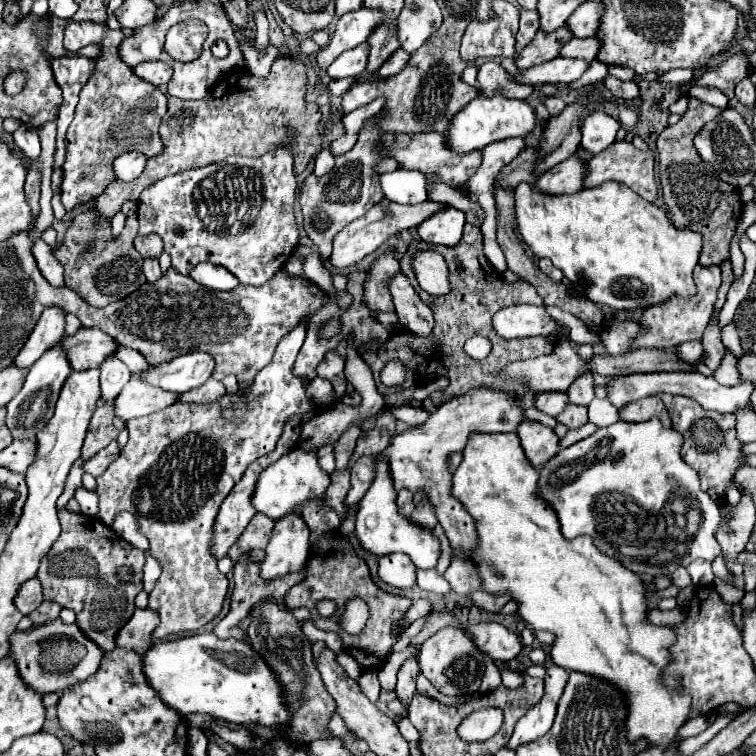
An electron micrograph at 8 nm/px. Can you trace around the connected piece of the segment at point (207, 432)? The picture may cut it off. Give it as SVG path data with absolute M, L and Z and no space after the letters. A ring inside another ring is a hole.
M294 327L292 333L280 339L272 361L256 375L254 385L244 391L224 395L218 401L204 405L176 403L160 413L128 421L128 445L104 475L96 479L100 521L112 525L118 511L132 511L140 519L140 531L148 535L150 555L166 567L166 573L156 581L148 603L150 609L160 613L162 623L154 631L160 641L194 635L222 611L228 579L218 571L212 555L214 519L220 503L244 477L244 471L258 457L274 451L284 419L310 411L306 387L292 375L292 363L304 343L304 335L304 327ZM226 409L234 411L232 421L222 417L222 411Z

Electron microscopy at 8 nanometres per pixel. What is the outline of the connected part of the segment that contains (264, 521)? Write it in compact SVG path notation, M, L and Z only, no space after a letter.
M256 513L250 521L250 525L246 527L246 531L242 533L242 537L236 541L234 547L230 547L228 557L232 557L232 561L236 561L244 551L250 549L264 549L268 545L268 539L272 535L274 529L274 519L270 519L264 513Z

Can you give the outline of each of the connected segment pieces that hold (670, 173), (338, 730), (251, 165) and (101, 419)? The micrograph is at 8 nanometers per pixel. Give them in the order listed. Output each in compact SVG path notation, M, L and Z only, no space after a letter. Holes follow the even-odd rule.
M696 97L688 99L688 111L676 125L666 127L656 145L660 153L660 185L664 193L664 203L670 209L672 221L678 229L696 231L702 235L702 253L700 265L720 265L724 259L730 257L730 239L736 229L736 221L742 213L742 205L738 199L738 189L724 183L708 163L696 153L694 137L702 129L706 121L712 121L722 109L702 103ZM702 163L702 169L700 169Z
M334 711L334 713L332 713L330 723L328 723L328 729L330 729L334 735L338 735L338 737L344 737L344 735L352 733L352 731L346 727L346 723L344 723L344 719L340 717L340 713L338 713L338 711Z
M278 147L258 159L232 155L222 163L168 175L146 187L138 199L138 235L156 233L164 241L164 251L172 259L172 267L180 275L188 275L202 261L228 267L242 285L260 287L282 269L298 247L298 225L294 219L294 203L298 199L298 175L294 171L292 151Z
M98 399L96 411L90 419L90 427L88 427L88 433L86 433L86 439L84 439L82 459L90 459L100 449L104 449L108 443L112 443L118 437L118 433L122 429L126 429L126 421L116 417L114 401Z

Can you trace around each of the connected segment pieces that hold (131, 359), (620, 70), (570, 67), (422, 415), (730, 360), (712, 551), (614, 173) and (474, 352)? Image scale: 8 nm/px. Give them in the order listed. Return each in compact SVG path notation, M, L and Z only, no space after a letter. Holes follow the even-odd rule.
M126 347L118 351L118 359L120 359L122 363L126 363L132 373L142 373L142 371L146 371L148 367L152 367L152 365L146 363L146 359L142 357L138 351L132 351L132 349L126 349Z
M609 65L608 73L622 81L634 82L635 71L626 66Z
M556 57L548 63L542 63L540 67L524 69L516 79L520 83L528 85L538 85L538 83L572 83L580 79L586 69L590 67L588 61L584 59L566 59L566 57Z
M402 405L402 407L392 407L392 413L396 419L405 422L410 427L420 427L424 425L424 421L428 419L424 409L414 409L410 405Z
M726 351L726 357L722 359L722 365L714 371L714 379L722 385L738 385L742 383L740 381L740 375L738 375L738 369L736 369L736 357Z
M658 419L644 423L618 421L598 429L580 443L560 449L558 455L540 467L538 495L554 509L564 539L588 535L604 555L620 561L636 575L672 575L698 557L712 561L716 555L722 555L716 541L720 507L700 489L698 473L682 461L680 443L682 437L674 429L662 427ZM636 565L662 567L662 571L638 571Z
M616 141L612 147L608 147L608 151L602 151L600 155L592 157L588 169L590 171L584 181L584 187L600 187L604 181L618 181L618 183L628 185L634 193L638 193L646 201L650 201L650 203L656 201L658 185L654 179L654 153L652 151L638 151L632 143Z
M474 336L468 339L464 345L464 351L472 358L484 359L491 351L490 341L483 336Z

